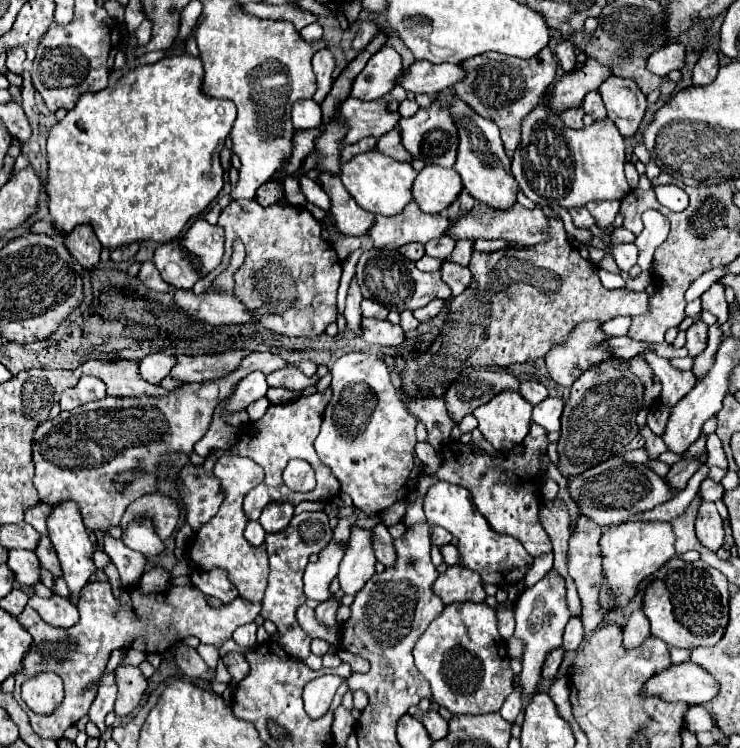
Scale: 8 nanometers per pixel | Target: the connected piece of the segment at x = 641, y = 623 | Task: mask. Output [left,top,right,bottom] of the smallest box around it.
[623,608,651,648]

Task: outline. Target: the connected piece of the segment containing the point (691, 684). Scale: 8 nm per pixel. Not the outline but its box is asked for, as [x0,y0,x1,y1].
[645,662,719,704]

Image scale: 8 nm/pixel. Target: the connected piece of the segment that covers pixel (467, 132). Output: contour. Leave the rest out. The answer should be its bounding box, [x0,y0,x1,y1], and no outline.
[439,92,519,210]

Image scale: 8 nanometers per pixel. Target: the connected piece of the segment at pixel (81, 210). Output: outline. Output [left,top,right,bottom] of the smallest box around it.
[47,54,237,248]

